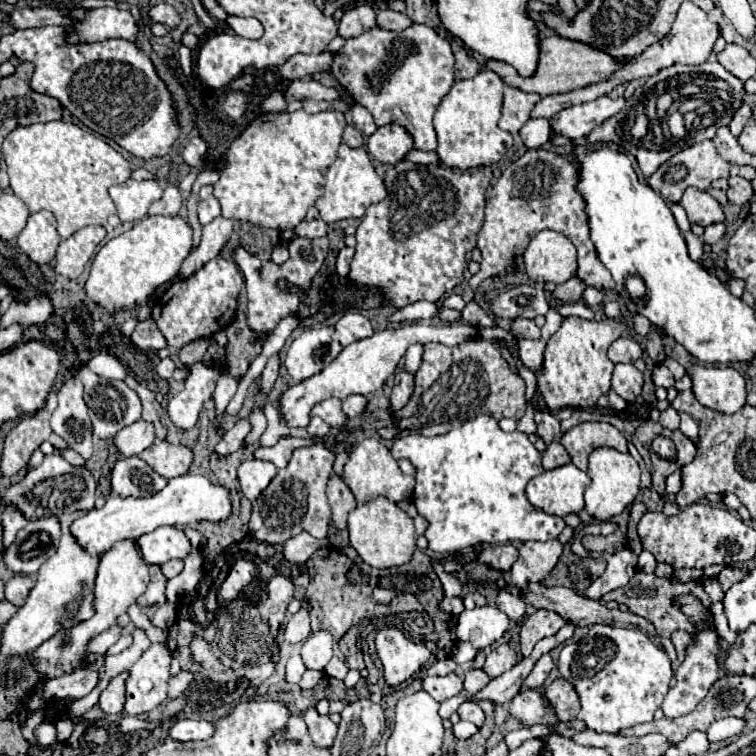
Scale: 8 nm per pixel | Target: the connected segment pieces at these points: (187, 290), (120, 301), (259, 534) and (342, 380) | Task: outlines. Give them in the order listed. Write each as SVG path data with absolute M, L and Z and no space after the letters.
M217 256L209 260L201 270L197 270L193 276L175 282L163 294L159 304L155 304L151 316L159 326L161 334L167 338L167 344L179 350L197 338L215 334L217 330L225 328L223 324L233 322L241 286L243 286L243 276L239 272L239 266L233 260Z
M149 210L146 216L137 220L137 222L129 222L131 228L123 232L121 236L109 240L95 256L93 260L93 266L91 266L91 274L87 278L87 284L85 284L85 292L87 296L105 306L109 312L113 310L131 310L139 304L145 304L147 298L165 282L173 280L185 260L185 256L191 252L191 246L193 246L193 230L189 226L189 222L181 216L165 216L165 214L149 214Z
M309 446L297 448L285 470L279 470L271 484L265 488L261 498L255 502L257 510L253 510L249 528L255 540L267 544L285 544L289 538L307 530L311 536L327 538L331 510L325 496L325 486L331 476L335 462L335 454L325 446Z
M405 322L405 324L399 324L397 328L385 328L381 332L375 332L373 336L369 338L363 338L363 340L357 340L353 342L351 346L343 348L343 352L319 374L291 386L279 400L281 404L281 416L285 420L287 426L291 428L307 428L307 422L309 422L309 412L311 408L325 400L325 398L347 398L351 394L371 394L379 388L383 388L385 380L395 372L399 360L405 356L407 348L411 344L427 344L427 342L441 342L441 344L447 344L447 346L455 346L459 344L457 338L449 338L449 334L445 334L445 328L437 328L437 326L429 326L425 322Z

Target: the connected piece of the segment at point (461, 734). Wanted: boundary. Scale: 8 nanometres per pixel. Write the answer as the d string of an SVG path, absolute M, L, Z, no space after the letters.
M461 720L461 722L457 722L457 724L453 726L453 732L455 732L455 736L457 736L457 738L467 740L469 736L473 736L473 734L477 732L477 726L475 726L475 724L471 724L471 722Z

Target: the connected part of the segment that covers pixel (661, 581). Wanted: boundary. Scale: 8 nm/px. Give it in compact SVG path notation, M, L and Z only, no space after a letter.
M637 572L637 574L629 580L627 586L621 586L621 588L605 594L601 600L603 600L603 602L615 600L617 604L625 604L633 614L643 616L643 618L647 618L649 622L653 622L653 626L657 628L657 634L661 634L661 636L671 636L675 630L685 630L685 632L693 634L693 632L695 632L695 622L691 622L689 616L685 616L685 614L681 612L681 606L675 602L677 596L683 596L683 594L695 596L695 598L703 604L703 608L711 612L713 602L711 602L711 598L709 598L709 594L705 592L705 588L703 588L701 582L681 584L681 582L673 582L671 578L659 578L659 576L647 574L647 572Z

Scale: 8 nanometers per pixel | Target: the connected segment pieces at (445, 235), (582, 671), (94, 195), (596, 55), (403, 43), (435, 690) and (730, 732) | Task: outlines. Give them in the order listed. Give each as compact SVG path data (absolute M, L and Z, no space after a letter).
M399 162L385 172L387 196L379 204L371 204L365 218L357 226L357 246L351 262L349 278L365 286L381 286L389 302L397 308L427 300L437 302L457 284L463 282L467 252L475 246L477 232L483 224L485 190L491 182L491 168L481 166L473 170L457 170L449 166L421 166L413 162Z
M593 624L579 642L565 644L557 670L579 694L581 712L577 718L595 732L619 732L653 720L673 676L669 656L647 634L605 624Z
M45 122L45 124L29 124L15 128L9 132L9 136L3 140L3 156L7 164L7 174L11 180L11 190L15 196L19 196L29 212L49 210L53 212L57 220L57 232L61 238L69 238L79 228L85 226L105 226L107 218L115 214L115 204L109 198L107 190L113 184L121 184L131 176L129 162L97 133L65 122Z
M549 36L541 40L541 54L539 54L539 66L537 72L531 78L523 78L517 74L515 68L505 66L505 62L489 62L487 68L491 68L493 72L497 72L503 82L507 82L513 88L519 88L523 92L537 92L541 96L549 96L549 94L561 94L561 92L569 92L569 90L577 90L577 88L585 88L591 84L599 84L609 80L617 70L621 70L625 66L625 62L615 60L613 56L609 56L607 52L601 52L599 48L593 48L589 44L583 44L579 40L569 40L569 38L561 38L561 36Z
M411 24L401 32L371 28L369 32L363 32L357 38L349 38L345 46L335 54L331 72L339 80L339 84L353 96L353 100L365 106L375 122L381 122L379 126L399 124L413 134L417 150L437 148L437 138L433 130L433 112L439 100L451 90L455 82L455 56L451 44L443 36L439 36L431 26Z
M447 674L443 678L439 678L439 676L425 676L423 678L423 690L429 692L437 702L457 696L461 692L461 688L463 688L463 680L457 678L455 674Z
M723 718L709 726L707 738L709 738L709 742L721 742L721 740L737 736L743 730L743 726L745 726L745 722L739 718Z

